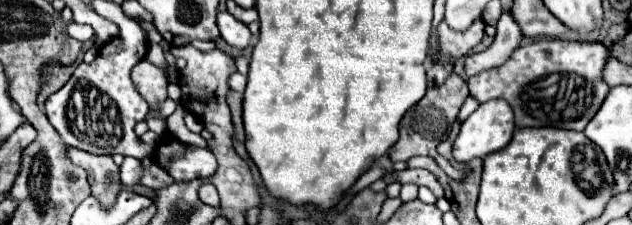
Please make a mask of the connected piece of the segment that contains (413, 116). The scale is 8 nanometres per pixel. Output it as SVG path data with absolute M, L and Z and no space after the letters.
M450 74L448 80L444 82L444 86L440 86L440 88L428 88L424 98L418 104L414 104L404 114L404 118L400 122L400 140L388 152L390 160L392 162L400 162L400 160L408 160L412 156L432 156L432 158L438 160L438 164L442 166L442 170L448 176L452 176L454 180L462 180L464 174L460 170L454 170L448 160L438 156L436 154L436 146L450 132L450 128L452 128L452 124L456 120L456 114L458 114L458 110L460 110L460 106L462 106L462 102L466 98L468 98L468 86L466 86L466 82L458 74Z

